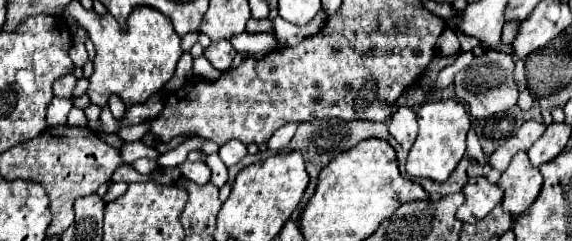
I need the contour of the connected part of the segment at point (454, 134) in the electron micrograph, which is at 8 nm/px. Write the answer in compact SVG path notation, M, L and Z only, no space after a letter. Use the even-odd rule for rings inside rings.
M456 99L426 101L418 109L418 137L408 153L406 171L412 177L428 177L432 181L446 181L456 169L458 161L466 153L466 133L470 129L470 117L464 105Z

